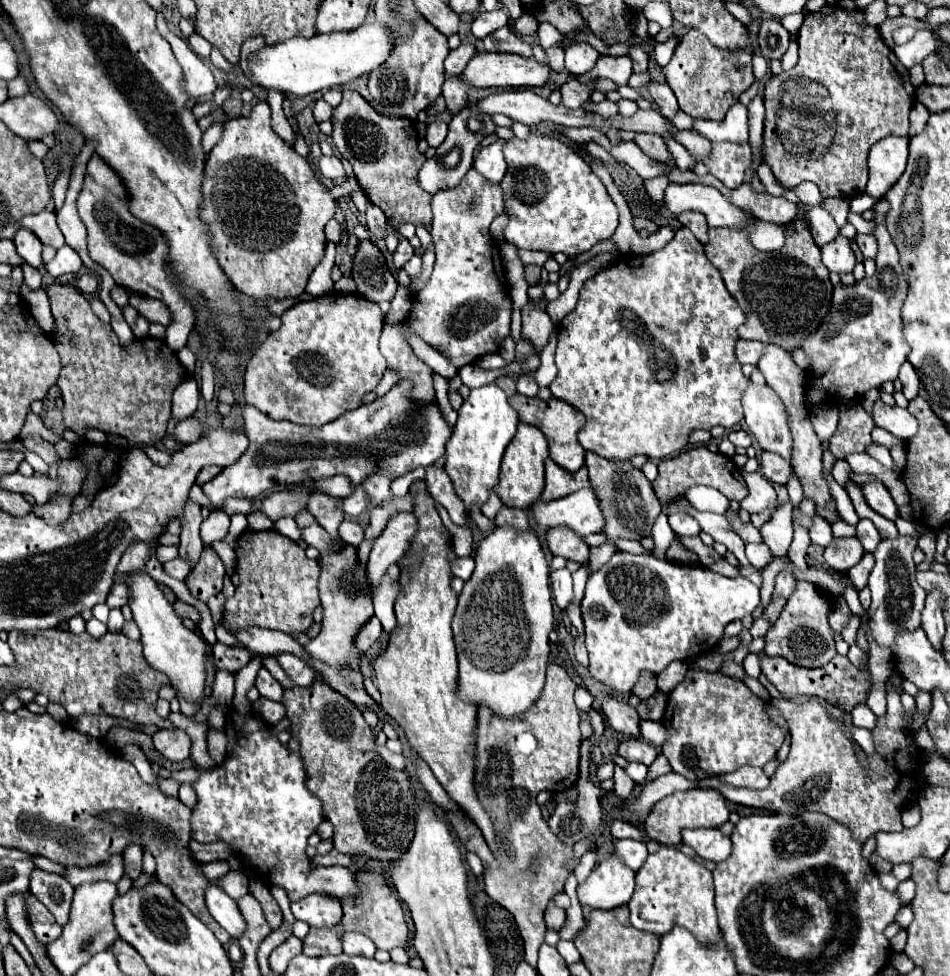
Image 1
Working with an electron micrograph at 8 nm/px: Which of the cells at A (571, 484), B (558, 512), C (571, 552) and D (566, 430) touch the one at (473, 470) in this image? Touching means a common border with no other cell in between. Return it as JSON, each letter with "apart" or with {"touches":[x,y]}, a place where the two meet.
{"A":"apart","B":"apart","C":"apart","D":{"touches":[513,408]}}

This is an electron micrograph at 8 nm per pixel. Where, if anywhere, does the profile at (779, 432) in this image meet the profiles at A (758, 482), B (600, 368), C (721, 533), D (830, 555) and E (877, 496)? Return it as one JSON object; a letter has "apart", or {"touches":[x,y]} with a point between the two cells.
{"A":"apart","B":{"touches":[742,402]},"C":"apart","D":"apart","E":"apart"}

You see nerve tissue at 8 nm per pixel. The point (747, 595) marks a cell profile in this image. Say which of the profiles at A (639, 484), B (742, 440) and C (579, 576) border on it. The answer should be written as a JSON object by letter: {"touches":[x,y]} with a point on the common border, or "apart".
{"A":{"touches":[603,564]},"B":"apart","C":{"touches":[585,588]}}

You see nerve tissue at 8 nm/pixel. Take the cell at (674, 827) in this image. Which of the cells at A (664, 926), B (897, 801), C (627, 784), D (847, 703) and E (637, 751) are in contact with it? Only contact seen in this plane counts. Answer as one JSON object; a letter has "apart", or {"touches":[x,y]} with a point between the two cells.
{"A":{"touches":[669,845]},"B":{"touches":[715,789]},"C":"apart","D":"apart","E":"apart"}

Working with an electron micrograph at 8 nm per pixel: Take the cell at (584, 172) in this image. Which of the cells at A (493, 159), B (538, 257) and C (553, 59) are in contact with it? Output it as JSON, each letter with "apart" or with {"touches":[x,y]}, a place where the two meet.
{"A":{"touches":[504,160]},"B":{"touches":[536,250]},"C":"apart"}

